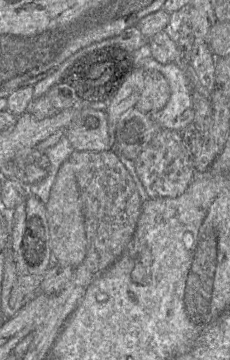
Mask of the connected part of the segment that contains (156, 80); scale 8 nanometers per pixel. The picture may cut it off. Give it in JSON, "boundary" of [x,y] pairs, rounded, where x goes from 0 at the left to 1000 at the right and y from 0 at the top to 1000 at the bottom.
{"boundary":[[[630,197],[622,247],[587,300],[617,314],[657,317],[704,303],[739,272],[739,242],[722,217],[687,197]]]}

